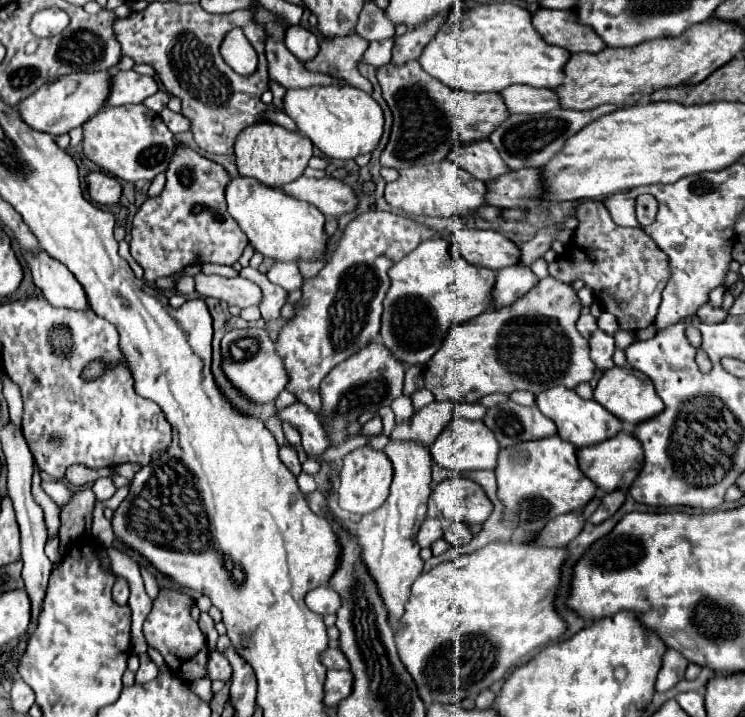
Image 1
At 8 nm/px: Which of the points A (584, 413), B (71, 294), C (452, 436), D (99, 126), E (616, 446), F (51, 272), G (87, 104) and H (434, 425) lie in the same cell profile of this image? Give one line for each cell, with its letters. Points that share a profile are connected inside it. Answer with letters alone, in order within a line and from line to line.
A
B F
C
D
E
G
H

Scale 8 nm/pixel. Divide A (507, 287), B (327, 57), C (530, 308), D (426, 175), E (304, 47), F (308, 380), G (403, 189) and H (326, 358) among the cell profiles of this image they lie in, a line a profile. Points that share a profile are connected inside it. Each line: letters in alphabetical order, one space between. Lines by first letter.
A
B
C
D G
E
F H

